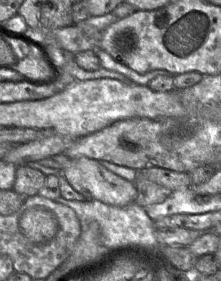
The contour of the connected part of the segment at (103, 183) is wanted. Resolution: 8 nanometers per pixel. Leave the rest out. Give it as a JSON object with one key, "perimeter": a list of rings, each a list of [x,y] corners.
{"perimeter":[[[78,157],[60,171],[70,185],[87,199],[125,207],[135,202],[135,184],[105,168],[99,160]]]}

